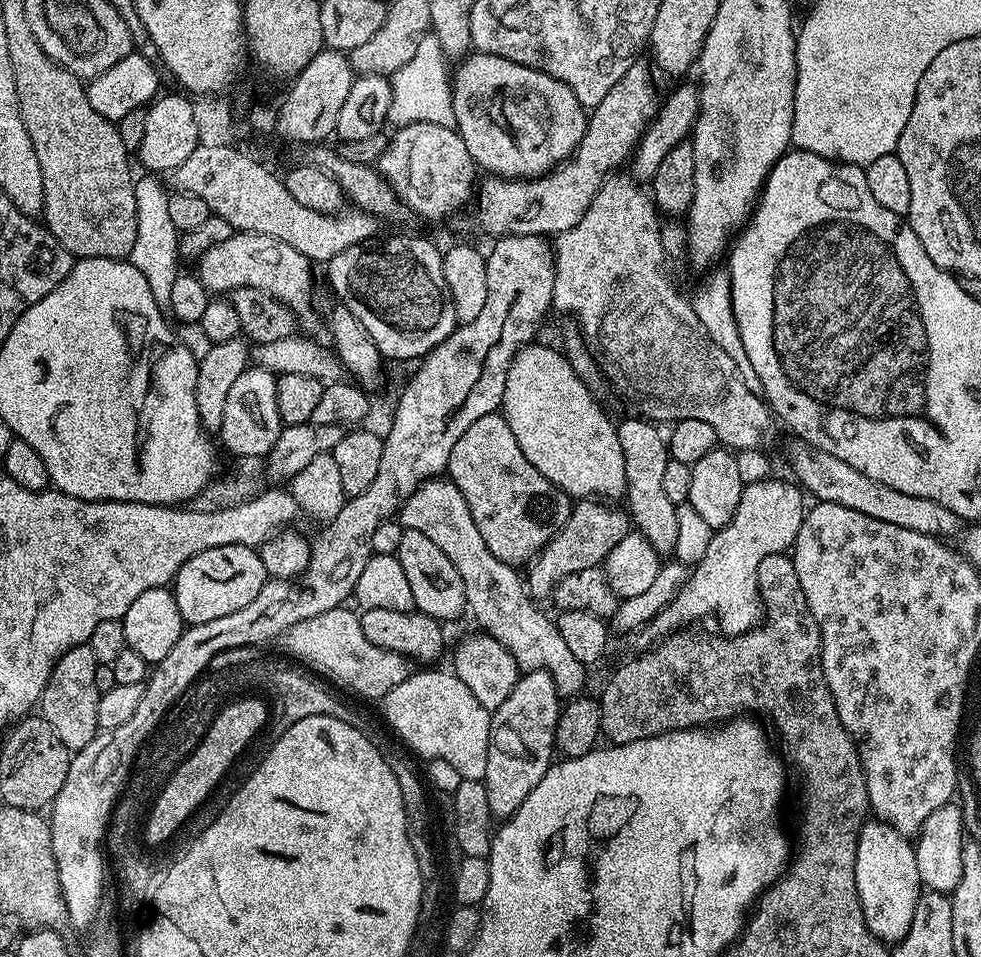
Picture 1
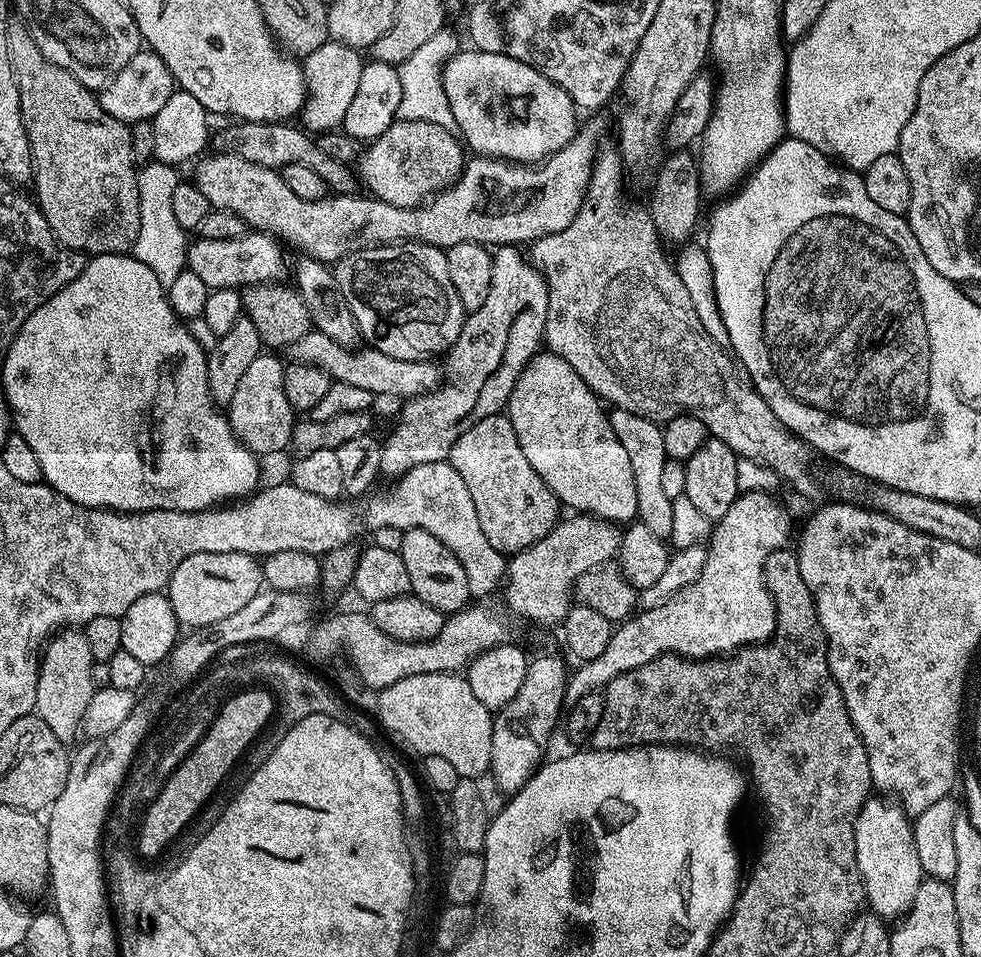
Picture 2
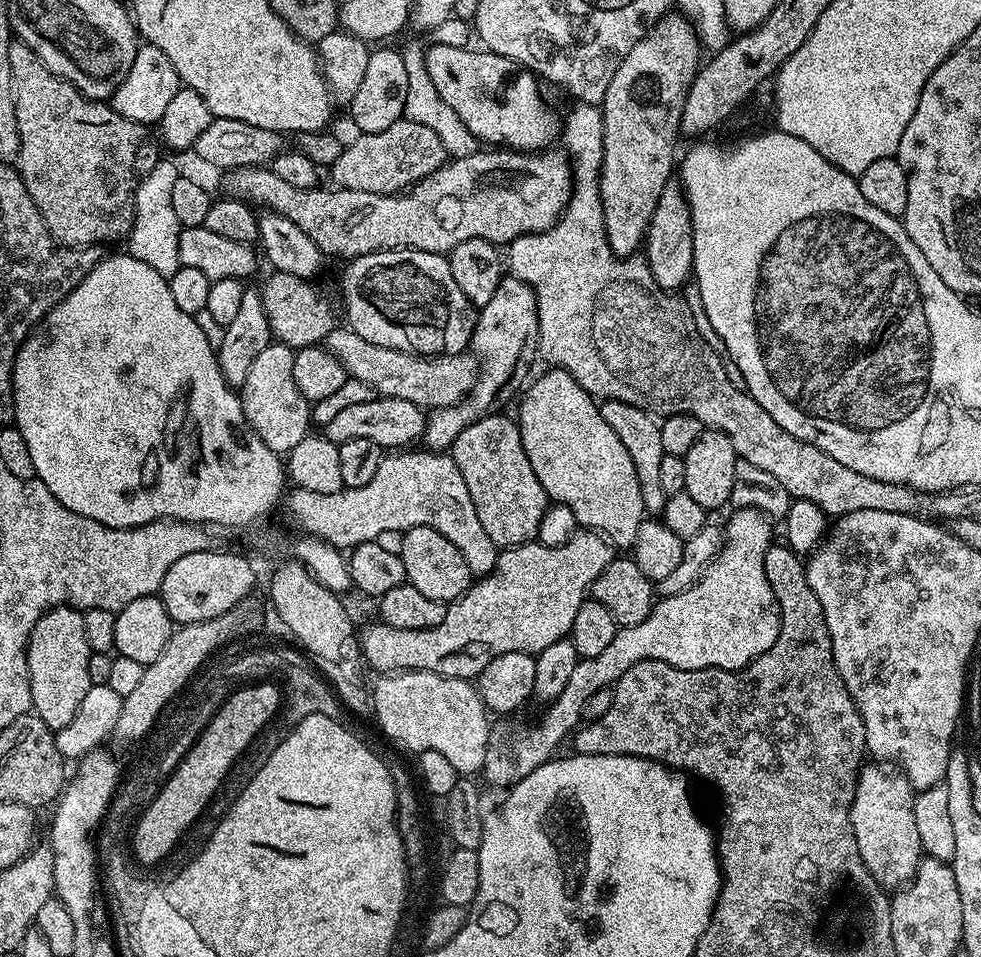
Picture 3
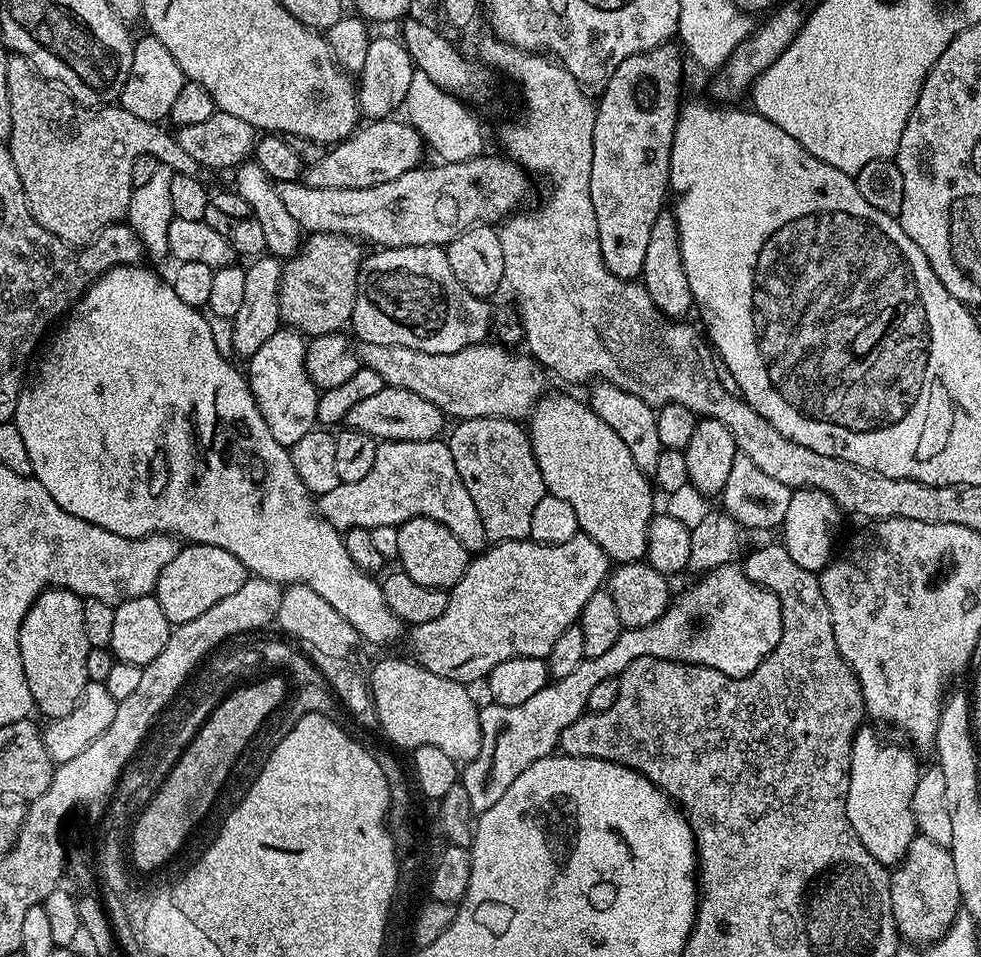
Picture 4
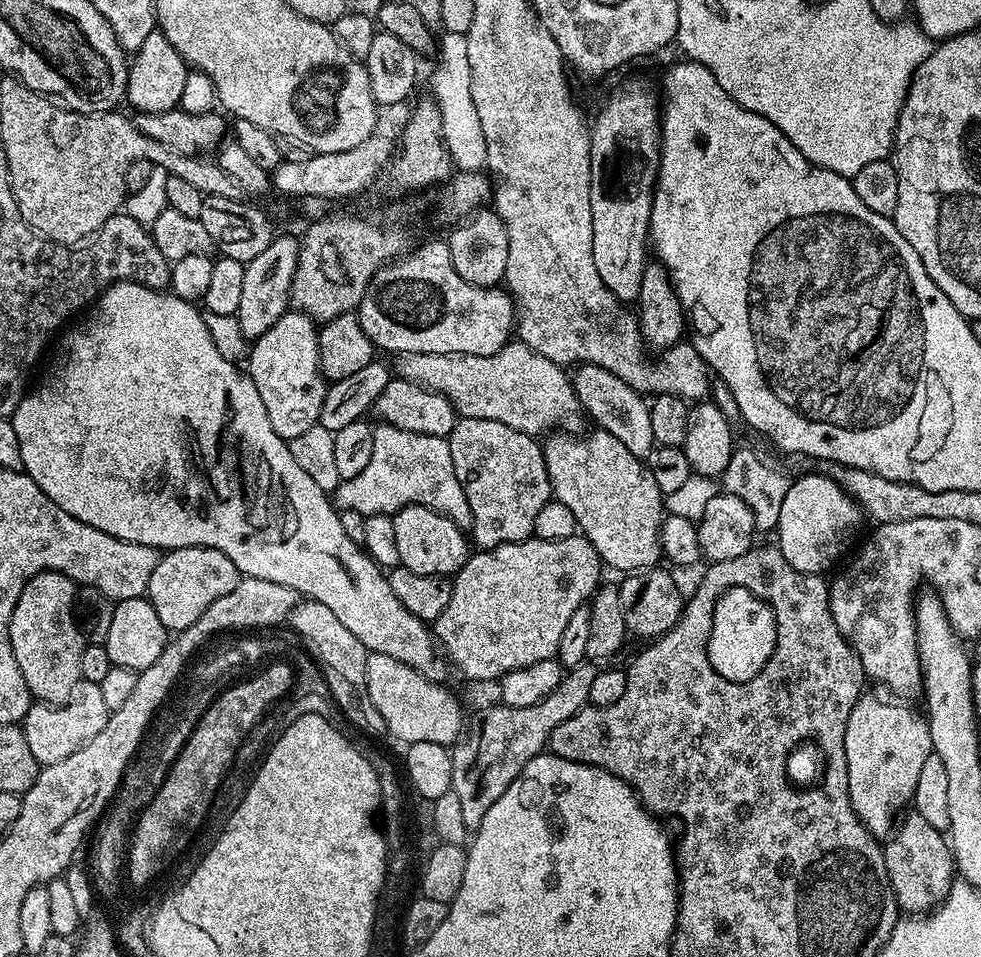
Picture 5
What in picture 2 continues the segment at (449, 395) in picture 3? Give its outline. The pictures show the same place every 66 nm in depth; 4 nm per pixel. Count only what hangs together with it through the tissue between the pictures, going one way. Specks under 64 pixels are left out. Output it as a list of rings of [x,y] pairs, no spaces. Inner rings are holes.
[[[318,331],[307,332],[298,342],[288,349],[288,354],[295,363],[316,365],[339,384],[361,387],[370,390],[374,396],[400,396],[411,398],[441,387],[440,372],[431,359],[407,360],[406,358],[390,358],[388,354],[371,346],[356,349],[343,347],[337,340],[329,338]]]

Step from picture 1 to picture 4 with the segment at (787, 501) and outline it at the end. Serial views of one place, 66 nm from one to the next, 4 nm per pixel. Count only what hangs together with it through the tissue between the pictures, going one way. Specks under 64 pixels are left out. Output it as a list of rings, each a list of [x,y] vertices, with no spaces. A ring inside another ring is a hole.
[[[739,563],[723,564],[711,572],[705,572],[689,592],[673,599],[668,608],[650,626],[641,628],[624,628],[618,634],[614,646],[597,656],[585,656],[582,662],[566,678],[552,680],[545,688],[538,690],[529,700],[519,706],[502,706],[491,702],[480,708],[480,749],[474,759],[467,761],[462,768],[462,783],[466,795],[470,798],[473,813],[479,814],[490,810],[506,790],[510,790],[510,782],[526,770],[526,766],[534,766],[542,758],[553,755],[559,749],[562,730],[570,726],[570,722],[578,722],[580,716],[588,712],[588,699],[594,686],[601,682],[620,677],[630,666],[630,662],[638,662],[638,658],[662,658],[675,660],[685,664],[701,664],[707,668],[718,670],[730,678],[749,676],[778,646],[778,638],[782,638],[782,606],[778,598],[763,584],[749,578],[742,571]]]

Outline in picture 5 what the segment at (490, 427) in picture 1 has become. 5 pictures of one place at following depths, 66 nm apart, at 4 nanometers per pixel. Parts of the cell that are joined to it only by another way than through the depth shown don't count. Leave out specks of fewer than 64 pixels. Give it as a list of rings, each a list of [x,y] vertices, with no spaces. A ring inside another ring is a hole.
[[[490,418],[457,419],[454,430],[446,439],[450,458],[454,458],[454,474],[458,474],[458,482],[462,482],[462,490],[466,490],[466,502],[470,502],[471,543],[483,550],[529,539],[535,530],[535,518],[553,499],[541,441],[522,434],[522,430],[514,430],[514,426],[506,426],[506,422],[490,422]]]

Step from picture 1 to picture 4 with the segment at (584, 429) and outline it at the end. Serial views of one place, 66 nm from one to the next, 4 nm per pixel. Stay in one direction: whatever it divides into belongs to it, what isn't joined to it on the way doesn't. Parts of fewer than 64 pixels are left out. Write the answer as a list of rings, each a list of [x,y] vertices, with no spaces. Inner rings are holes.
[[[564,392],[545,394],[527,421],[526,431],[532,439],[545,489],[574,510],[579,531],[598,542],[609,561],[616,564],[643,561],[648,550],[648,527],[654,515],[653,481],[638,470],[626,442],[594,414],[591,404],[580,400]]]

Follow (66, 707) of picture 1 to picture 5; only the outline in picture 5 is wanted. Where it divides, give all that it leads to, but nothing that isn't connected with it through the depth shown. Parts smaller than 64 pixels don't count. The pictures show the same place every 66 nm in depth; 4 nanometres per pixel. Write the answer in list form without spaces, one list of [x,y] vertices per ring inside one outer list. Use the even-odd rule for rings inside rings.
[[[40,572],[26,582],[18,602],[14,606],[14,614],[10,618],[10,646],[14,650],[14,662],[18,662],[18,670],[22,670],[22,678],[26,678],[26,686],[37,701],[59,706],[73,699],[80,679],[80,655],[86,643],[86,637],[78,623],[78,616],[72,613],[76,604],[78,585],[61,572]]]

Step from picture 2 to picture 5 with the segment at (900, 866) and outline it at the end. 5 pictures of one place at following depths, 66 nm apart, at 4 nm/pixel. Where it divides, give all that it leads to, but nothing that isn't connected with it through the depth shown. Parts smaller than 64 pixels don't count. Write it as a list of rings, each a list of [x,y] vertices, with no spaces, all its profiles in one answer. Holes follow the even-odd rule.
[[[869,694],[861,695],[859,702],[854,706],[854,710],[850,710],[850,718],[846,718],[846,738],[844,745],[846,746],[846,774],[848,775],[848,793],[850,794],[850,802],[852,808],[856,812],[857,818],[864,825],[866,831],[870,835],[877,838],[884,838],[893,831],[894,825],[897,823],[898,817],[901,815],[900,807],[911,801],[914,794],[914,786],[918,786],[918,777],[922,770],[922,765],[925,764],[926,758],[930,758],[932,753],[932,739],[930,738],[930,730],[928,729],[927,719],[923,715],[920,716],[912,708],[907,708],[907,703],[892,702],[896,704],[887,704],[884,700],[879,700],[876,696],[868,696]]]

